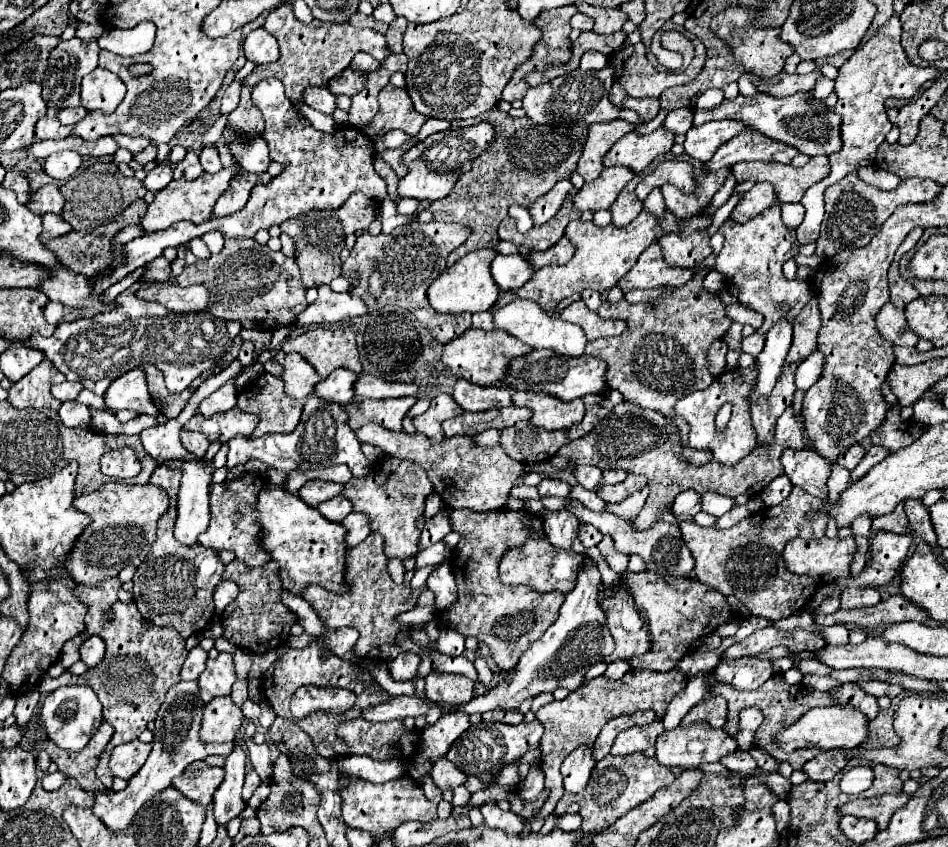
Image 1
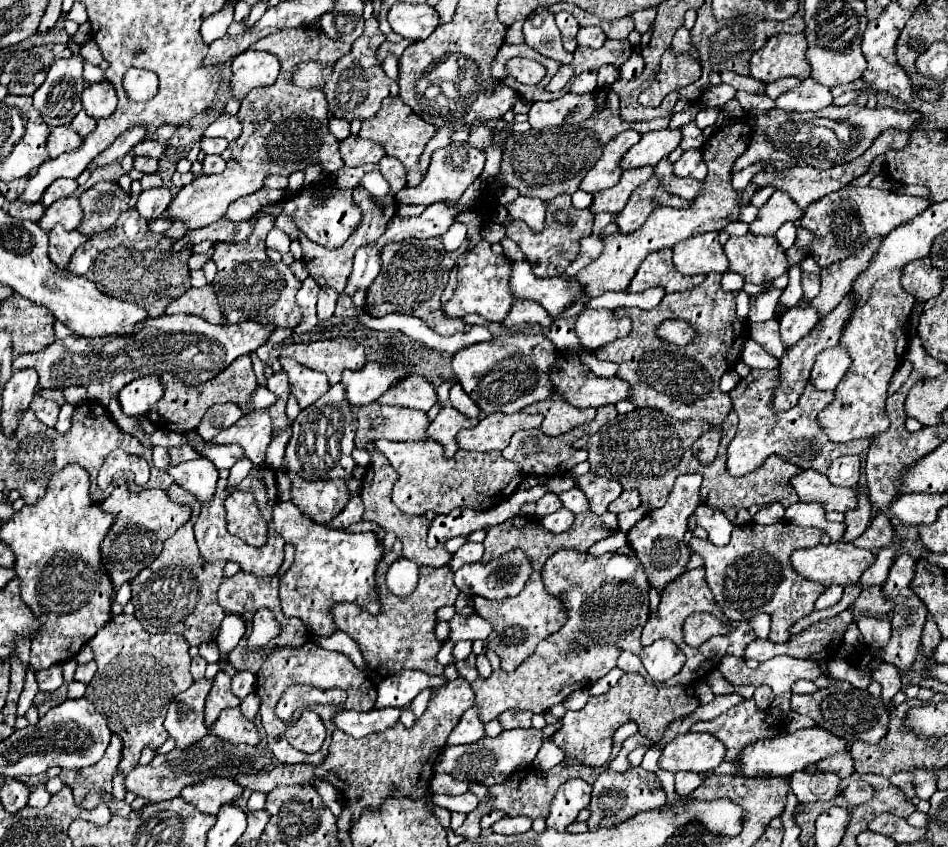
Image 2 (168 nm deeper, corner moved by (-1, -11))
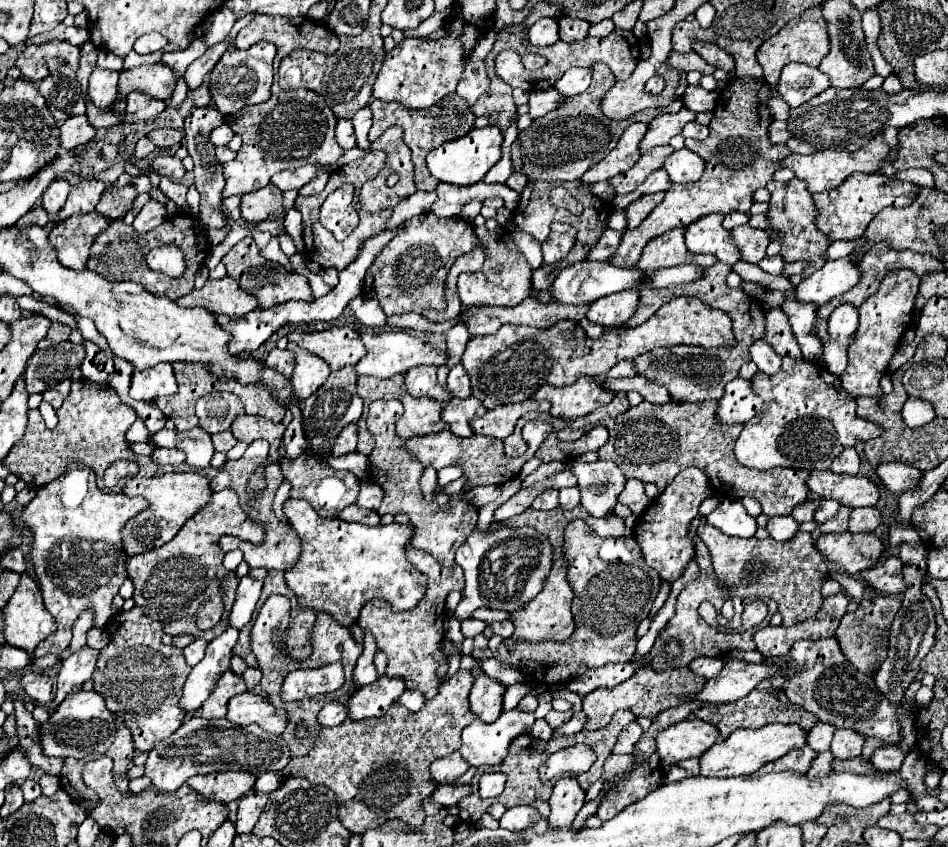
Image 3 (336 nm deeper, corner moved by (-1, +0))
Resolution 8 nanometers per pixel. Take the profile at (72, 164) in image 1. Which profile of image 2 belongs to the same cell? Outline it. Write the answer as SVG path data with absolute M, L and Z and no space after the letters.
M61 177L61 179L53 181L53 185L49 185L49 189L45 189L41 201L43 201L45 207L49 207L53 201L63 199L63 197L69 197L69 195L73 195L75 191L77 191L77 181L75 181L75 179L65 179L65 177Z

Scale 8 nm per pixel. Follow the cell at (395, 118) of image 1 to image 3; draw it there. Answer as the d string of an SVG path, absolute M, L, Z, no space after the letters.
M449 94L449 98L445 98L445 102L439 102L437 106L425 108L425 110L407 110L405 106L399 106L397 102L379 102L379 100L371 102L371 110L373 110L373 126L369 130L369 142L375 142L389 126L399 124L405 130L405 144L413 152L417 190L423 190L423 192L431 192L439 184L439 180L435 180L429 174L427 164L425 164L425 156L431 150L435 150L437 146L469 134L473 130L473 122L475 122L475 114L473 114L471 106L457 94Z

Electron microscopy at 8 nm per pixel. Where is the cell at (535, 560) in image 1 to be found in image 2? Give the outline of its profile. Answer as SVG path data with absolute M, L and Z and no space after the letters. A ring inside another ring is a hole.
M561 549L547 559L541 579L547 593L565 603L567 622L559 632L539 643L533 657L521 663L515 671L505 673L497 669L489 679L477 677L471 683L483 723L497 719L497 715L507 709L533 713L549 711L575 689L591 687L597 679L607 675L615 667L619 653L625 649L640 657L653 681L667 681L681 671L685 655L671 640L658 640L649 647L641 645L641 629L649 617L649 583L637 557L625 557L619 553L591 557L587 553ZM571 643L585 645L585 651L567 653Z

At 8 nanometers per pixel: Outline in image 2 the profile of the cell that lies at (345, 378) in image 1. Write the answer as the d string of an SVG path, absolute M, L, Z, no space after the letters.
M367 363L361 371L345 371L341 383L345 385L345 395L351 407L361 407L373 403L389 387L405 377L405 371L381 369L377 363Z

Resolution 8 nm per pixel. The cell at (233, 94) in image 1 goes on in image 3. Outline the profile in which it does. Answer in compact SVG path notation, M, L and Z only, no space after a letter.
M219 126L211 132L213 146L227 146L227 142L233 138L233 130L229 126Z

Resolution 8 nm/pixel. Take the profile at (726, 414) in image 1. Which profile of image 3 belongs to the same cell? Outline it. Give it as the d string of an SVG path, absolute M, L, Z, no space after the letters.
M705 400L695 404L651 404L643 402L617 418L605 418L601 424L609 430L609 440L599 448L601 460L615 462L627 478L637 478L641 482L653 482L661 490L685 468L693 466L709 476L713 490L723 492L723 496L745 498L753 496L761 502L765 516L791 516L793 508L805 502L807 470L795 468L771 468L753 470L741 466L733 454L733 442L741 434L741 426L727 426L715 420L717 400Z

